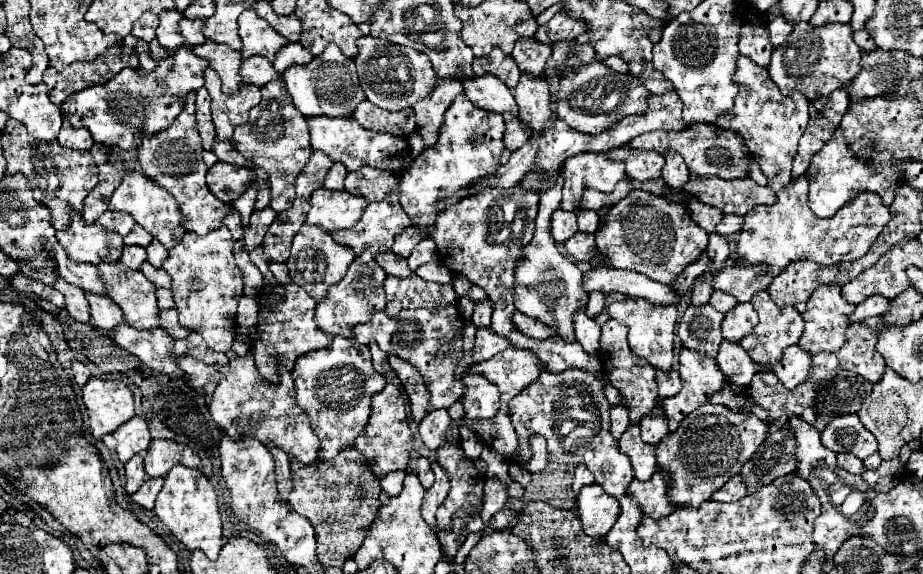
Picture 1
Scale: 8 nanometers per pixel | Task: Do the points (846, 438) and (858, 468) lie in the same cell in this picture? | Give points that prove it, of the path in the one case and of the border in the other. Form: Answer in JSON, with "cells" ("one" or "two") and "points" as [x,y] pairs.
{"cells":"two","points":[[836,454],[840,454],[841,452],[848,452],[854,454],[857,458],[860,458],[863,461]]}

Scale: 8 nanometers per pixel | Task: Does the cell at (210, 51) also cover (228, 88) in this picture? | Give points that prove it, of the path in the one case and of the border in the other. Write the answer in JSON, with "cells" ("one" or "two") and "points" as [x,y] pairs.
{"cells":"one","points":[[221,67]]}

